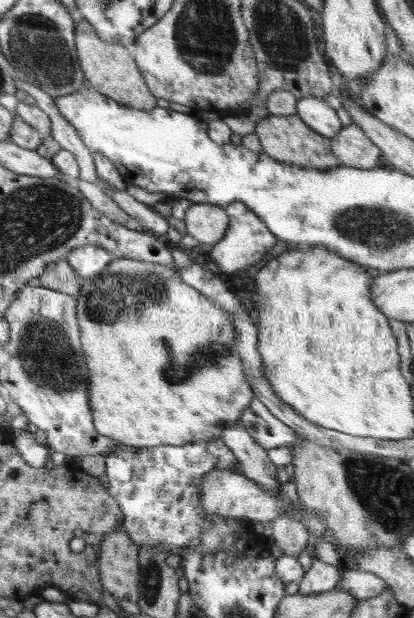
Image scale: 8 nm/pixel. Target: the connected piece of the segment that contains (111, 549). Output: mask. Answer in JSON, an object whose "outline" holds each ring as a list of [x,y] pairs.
{"outline":[[[122,527],[102,540],[98,558],[100,581],[116,600],[138,602],[139,549]]]}

